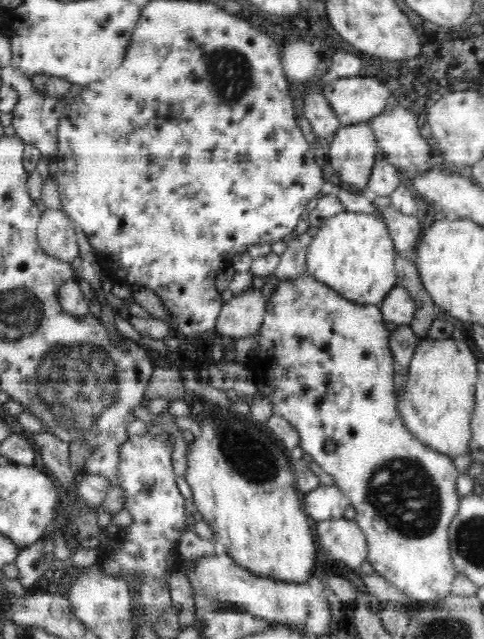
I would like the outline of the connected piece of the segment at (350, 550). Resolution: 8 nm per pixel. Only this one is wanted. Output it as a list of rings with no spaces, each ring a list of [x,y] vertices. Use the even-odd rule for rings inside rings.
[[[345,518],[330,520],[330,521],[318,521],[316,523],[316,543],[319,549],[324,549],[328,552],[328,555],[332,555],[334,559],[342,561],[346,566],[355,569],[367,560],[368,542],[362,533],[362,530],[358,527],[358,524],[352,520],[349,521]]]

